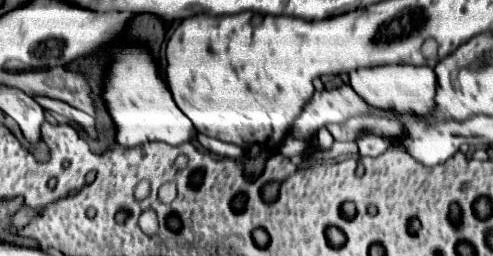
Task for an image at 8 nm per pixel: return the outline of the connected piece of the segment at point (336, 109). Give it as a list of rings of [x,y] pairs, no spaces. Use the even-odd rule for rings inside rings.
[[[348,84],[340,86],[340,88],[332,88],[332,90],[322,90],[322,92],[314,92],[314,96],[308,100],[306,108],[302,108],[300,116],[294,120],[288,136],[292,138],[300,138],[300,140],[310,140],[320,128],[328,126],[328,124],[342,124],[354,116],[380,116],[380,118],[388,118],[388,120],[396,120],[402,118],[402,114],[394,112],[394,110],[380,110],[380,108],[372,108],[370,104],[366,104],[366,100],[362,100],[354,88],[350,88]]]

